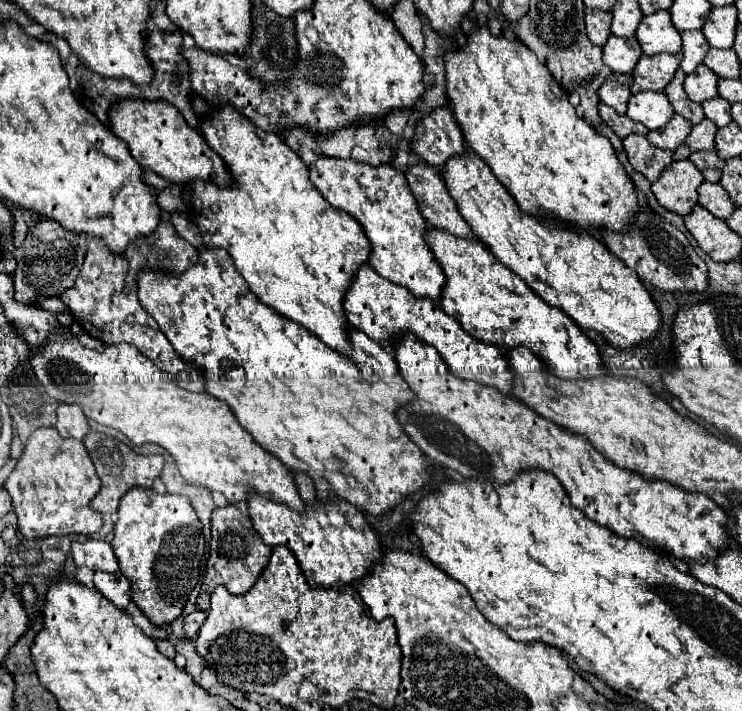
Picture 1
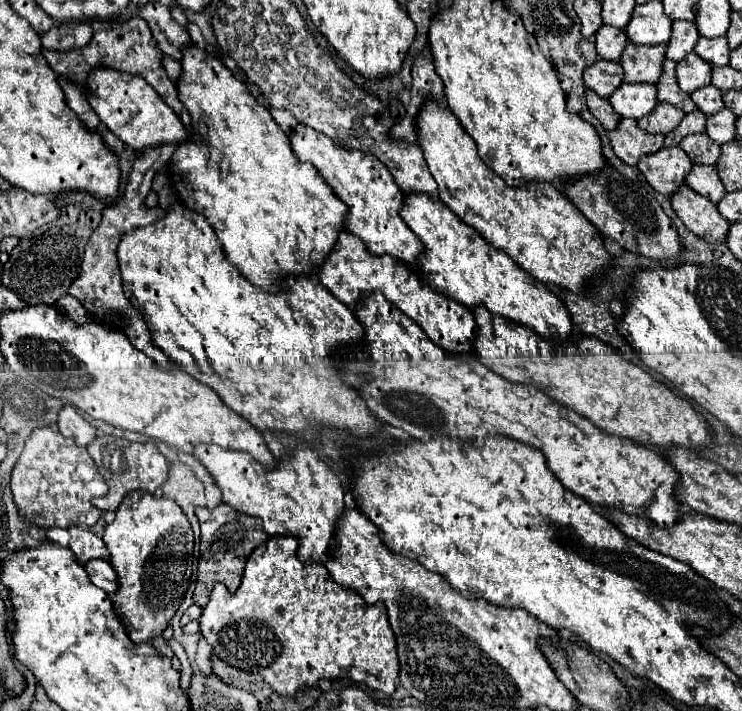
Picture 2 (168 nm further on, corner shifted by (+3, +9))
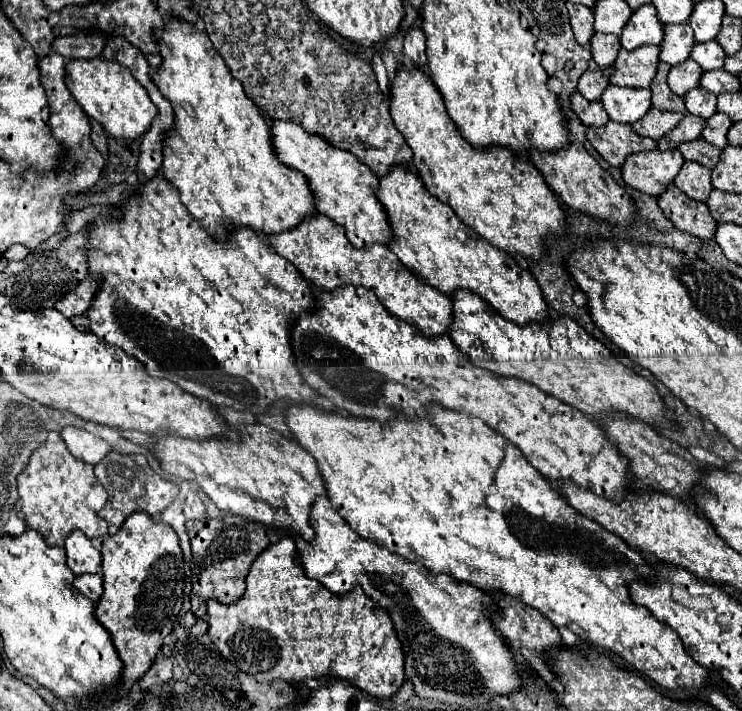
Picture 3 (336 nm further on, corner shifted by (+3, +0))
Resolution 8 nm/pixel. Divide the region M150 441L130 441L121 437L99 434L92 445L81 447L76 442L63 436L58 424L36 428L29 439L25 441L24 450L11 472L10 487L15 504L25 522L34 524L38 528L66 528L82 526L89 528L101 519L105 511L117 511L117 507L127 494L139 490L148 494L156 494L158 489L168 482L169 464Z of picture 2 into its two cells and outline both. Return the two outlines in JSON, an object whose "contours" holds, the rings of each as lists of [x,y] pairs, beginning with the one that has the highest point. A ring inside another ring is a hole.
{"contours":[[[[56,423],[36,428],[29,439],[25,441],[23,453],[19,455],[11,472],[10,487],[18,511],[25,522],[34,524],[40,529],[68,529],[73,525],[89,528],[95,525],[104,512],[93,506],[92,501],[96,497],[105,497],[108,493],[108,486],[98,471],[95,461],[89,455],[87,447],[81,447],[71,438],[63,436]]],[[[99,434],[99,438],[95,438],[92,445],[87,447],[87,451],[103,476],[108,486],[108,493],[105,497],[93,499],[93,506],[103,512],[117,511],[117,507],[127,494],[136,490],[156,494],[158,489],[168,482],[169,464],[161,454],[160,448],[157,448],[153,442],[153,440],[130,441],[121,437],[105,436],[105,434]]]]}

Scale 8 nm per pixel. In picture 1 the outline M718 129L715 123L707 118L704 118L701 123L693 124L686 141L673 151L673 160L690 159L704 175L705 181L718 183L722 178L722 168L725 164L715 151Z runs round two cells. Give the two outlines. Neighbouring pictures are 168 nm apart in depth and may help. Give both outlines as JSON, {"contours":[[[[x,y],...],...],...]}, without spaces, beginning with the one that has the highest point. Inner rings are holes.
{"contours":[[[[704,118],[701,123],[693,124],[692,130],[676,151],[673,151],[673,160],[681,161],[696,151],[711,151],[715,149],[715,138],[718,127],[710,119]]],[[[711,149],[711,151],[696,151],[690,154],[688,159],[701,171],[705,181],[718,183],[722,178],[722,168],[724,168],[725,161],[719,157],[715,149]]]]}

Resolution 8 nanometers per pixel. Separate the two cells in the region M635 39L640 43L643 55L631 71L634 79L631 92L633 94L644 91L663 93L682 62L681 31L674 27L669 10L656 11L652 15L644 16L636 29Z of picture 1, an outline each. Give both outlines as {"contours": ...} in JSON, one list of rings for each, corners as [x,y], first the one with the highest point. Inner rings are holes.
{"contours":[[[[669,10],[656,11],[644,16],[636,29],[635,39],[640,43],[643,54],[653,56],[657,53],[681,53],[682,36],[672,23]]],[[[662,52],[653,56],[643,54],[631,71],[634,79],[631,92],[633,94],[644,91],[663,93],[674,78],[681,62],[682,52],[676,54]]]]}

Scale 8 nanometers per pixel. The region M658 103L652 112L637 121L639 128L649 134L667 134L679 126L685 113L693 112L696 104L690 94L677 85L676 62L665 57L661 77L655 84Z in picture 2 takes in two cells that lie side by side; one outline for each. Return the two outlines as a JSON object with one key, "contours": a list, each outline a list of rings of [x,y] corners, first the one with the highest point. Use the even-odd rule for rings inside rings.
{"contours":[[[[665,57],[661,77],[656,82],[655,89],[658,102],[672,104],[686,113],[696,109],[690,94],[683,92],[677,85],[676,62],[670,58]]],[[[658,102],[652,112],[642,116],[637,121],[639,128],[649,134],[667,134],[679,126],[681,119],[686,112],[678,109],[677,106]]]]}

